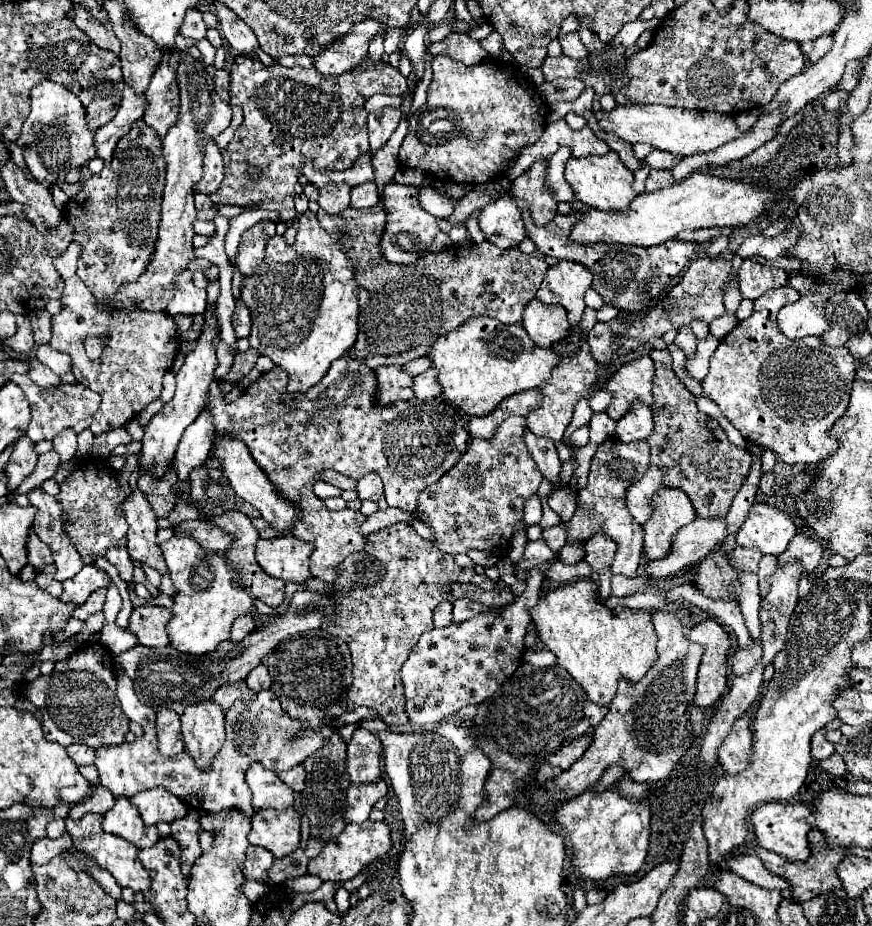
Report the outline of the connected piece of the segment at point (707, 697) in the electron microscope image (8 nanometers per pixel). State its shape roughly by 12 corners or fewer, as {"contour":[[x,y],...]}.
{"contour":[[715,619],[689,629],[705,649],[693,703],[711,707],[727,687],[729,635]]}

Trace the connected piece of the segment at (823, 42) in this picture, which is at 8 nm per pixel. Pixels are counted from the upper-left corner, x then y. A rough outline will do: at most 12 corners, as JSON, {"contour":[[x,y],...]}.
{"contour":[[833,35],[801,43],[801,51],[817,63],[831,47]]}

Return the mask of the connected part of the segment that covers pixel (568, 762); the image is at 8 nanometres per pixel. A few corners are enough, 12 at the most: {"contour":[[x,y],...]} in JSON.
{"contour":[[591,735],[577,737],[551,753],[547,761],[569,769],[591,745]]}

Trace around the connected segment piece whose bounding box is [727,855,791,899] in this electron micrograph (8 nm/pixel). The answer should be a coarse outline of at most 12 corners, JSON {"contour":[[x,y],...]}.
{"contour":[[737,855],[727,867],[739,877],[779,889],[785,899],[791,887],[783,877],[771,875],[759,857]]}

